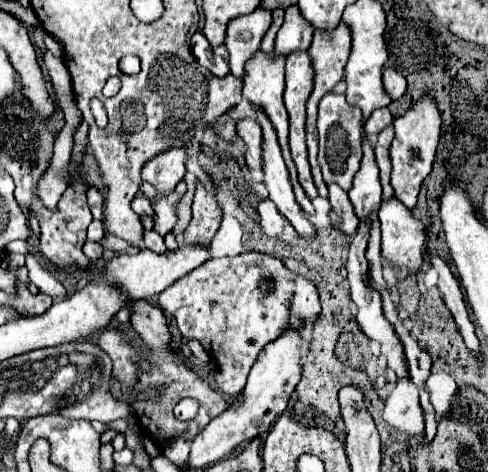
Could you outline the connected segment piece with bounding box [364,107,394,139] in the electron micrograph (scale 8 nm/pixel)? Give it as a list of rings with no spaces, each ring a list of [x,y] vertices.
[[[386,107],[376,109],[376,111],[370,115],[370,119],[366,121],[366,125],[364,125],[366,137],[368,137],[368,139],[376,137],[380,131],[384,131],[388,125],[392,125],[392,121],[394,121],[394,117],[390,115],[390,111],[388,111]]]

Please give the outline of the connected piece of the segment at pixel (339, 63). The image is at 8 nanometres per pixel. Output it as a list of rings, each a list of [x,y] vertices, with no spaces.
[[[338,25],[338,29],[334,29],[334,33],[314,33],[314,39],[312,39],[312,45],[308,49],[308,55],[312,59],[312,67],[314,67],[314,89],[310,93],[310,99],[308,99],[308,119],[306,119],[306,143],[308,143],[308,157],[310,157],[310,165],[312,165],[312,175],[314,175],[314,183],[318,187],[318,193],[320,197],[328,197],[328,191],[326,191],[326,183],[322,181],[322,173],[320,173],[320,163],[316,159],[318,155],[318,131],[316,131],[316,115],[318,115],[318,103],[320,99],[332,91],[336,87],[336,83],[342,79],[344,75],[344,67],[346,67],[346,61],[348,61],[348,55],[350,55],[350,31],[346,29],[346,25]]]

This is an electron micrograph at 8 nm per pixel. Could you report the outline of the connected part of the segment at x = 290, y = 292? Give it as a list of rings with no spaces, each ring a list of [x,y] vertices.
[[[240,253],[236,257],[222,257],[222,259],[208,259],[198,269],[190,271],[186,277],[180,277],[170,285],[166,291],[160,293],[160,307],[174,315],[180,333],[186,339],[198,339],[202,347],[208,351],[210,357],[214,357],[218,365],[216,385],[224,395],[238,395],[248,379],[250,367],[254,365],[258,353],[262,347],[270,341],[274,341],[286,325],[292,325],[290,315],[294,319],[294,307],[292,297],[298,289],[298,319],[316,321],[316,315],[320,313],[320,299],[314,283],[298,275],[298,281],[294,281],[294,275],[284,267],[284,263],[272,255],[266,253]]]

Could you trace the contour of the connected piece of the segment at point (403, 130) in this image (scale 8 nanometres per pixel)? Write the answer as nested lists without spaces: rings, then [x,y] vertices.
[[[430,93],[424,95],[420,103],[416,103],[406,115],[394,121],[396,137],[390,147],[390,159],[392,159],[392,187],[396,191],[396,199],[400,199],[410,211],[416,207],[418,191],[422,181],[432,169],[436,145],[440,139],[440,113],[436,109],[436,103]]]

